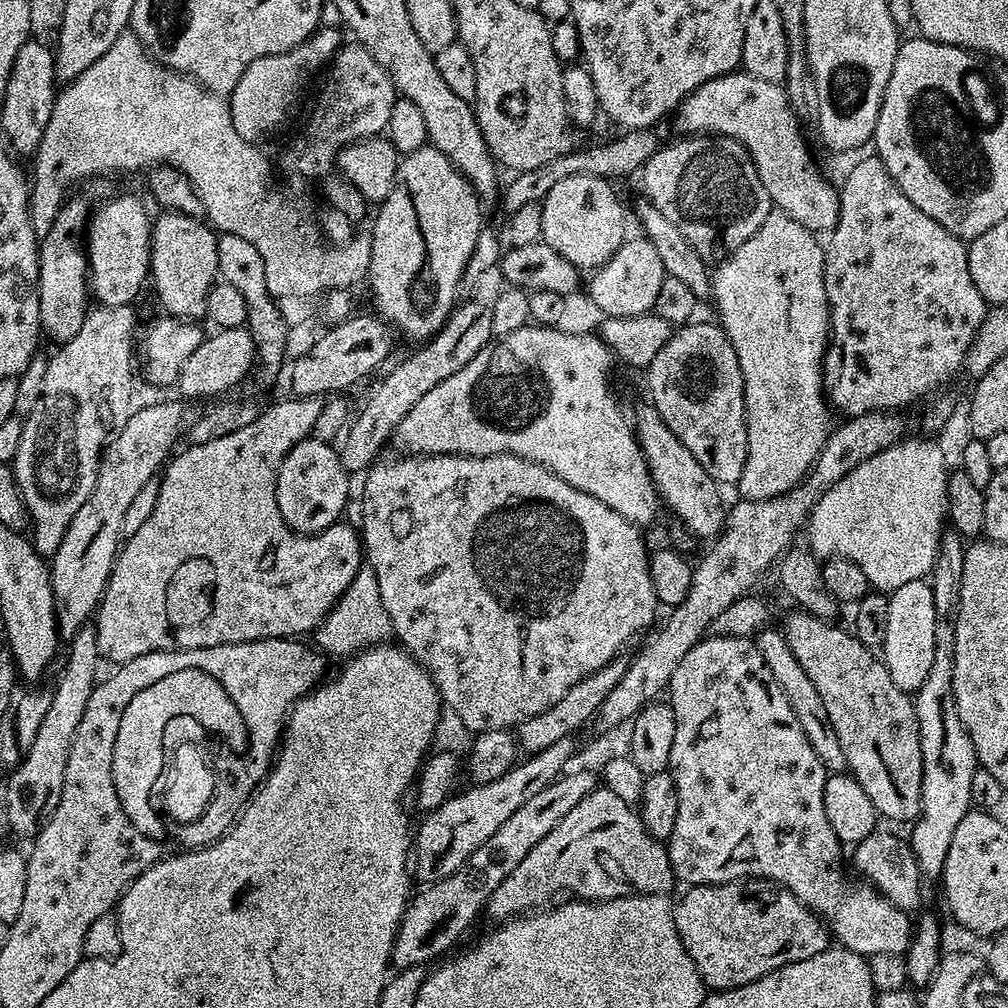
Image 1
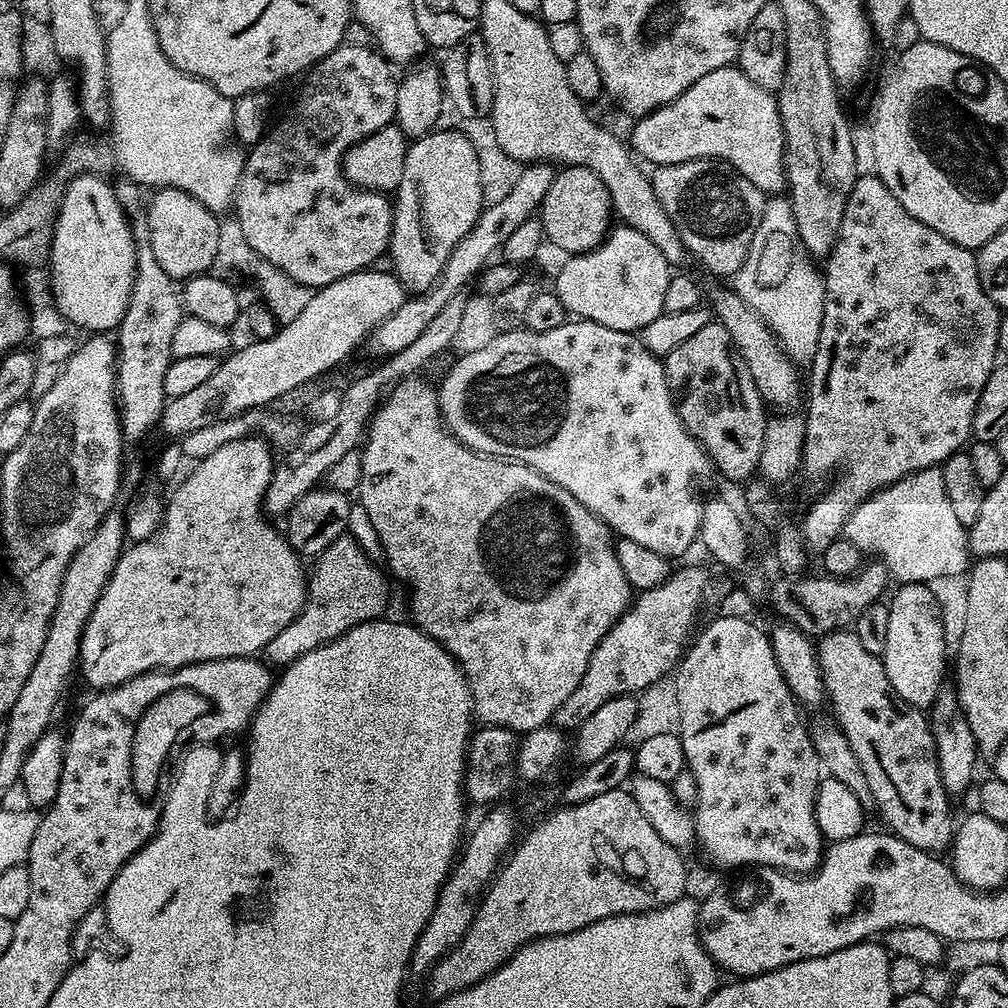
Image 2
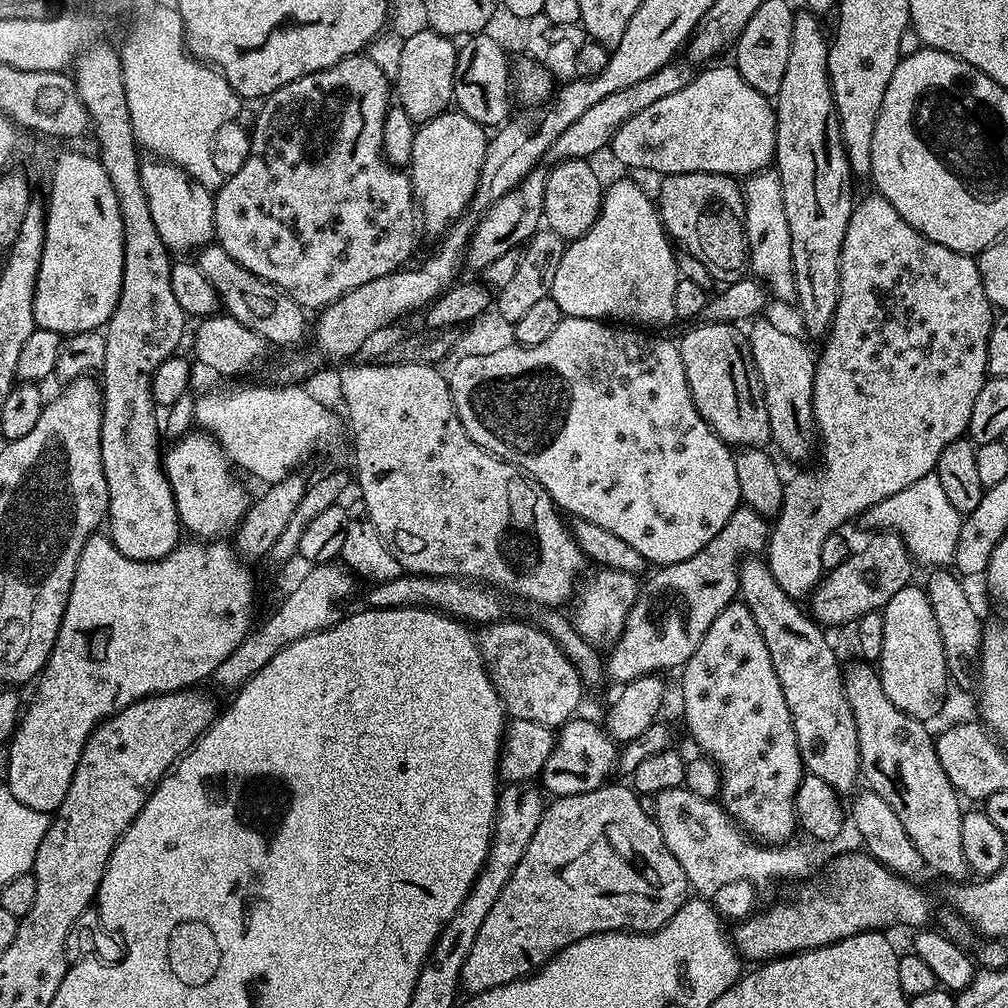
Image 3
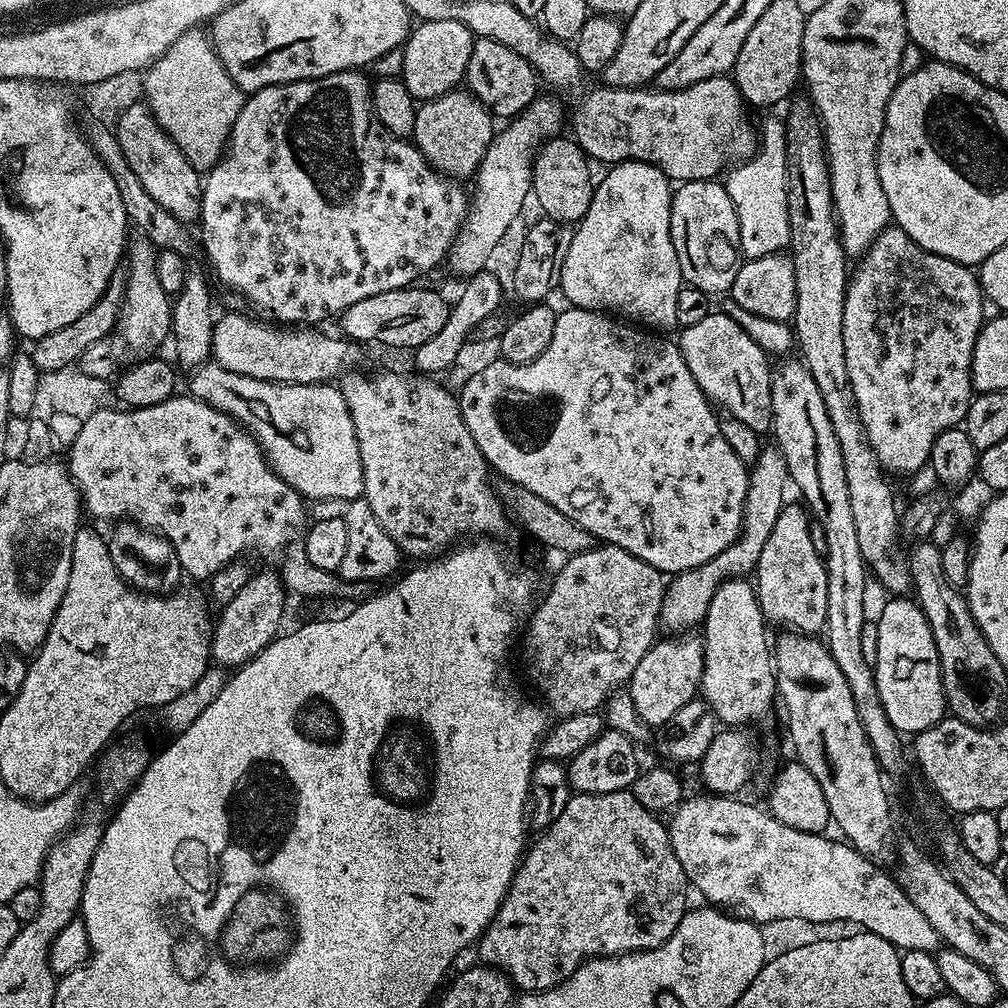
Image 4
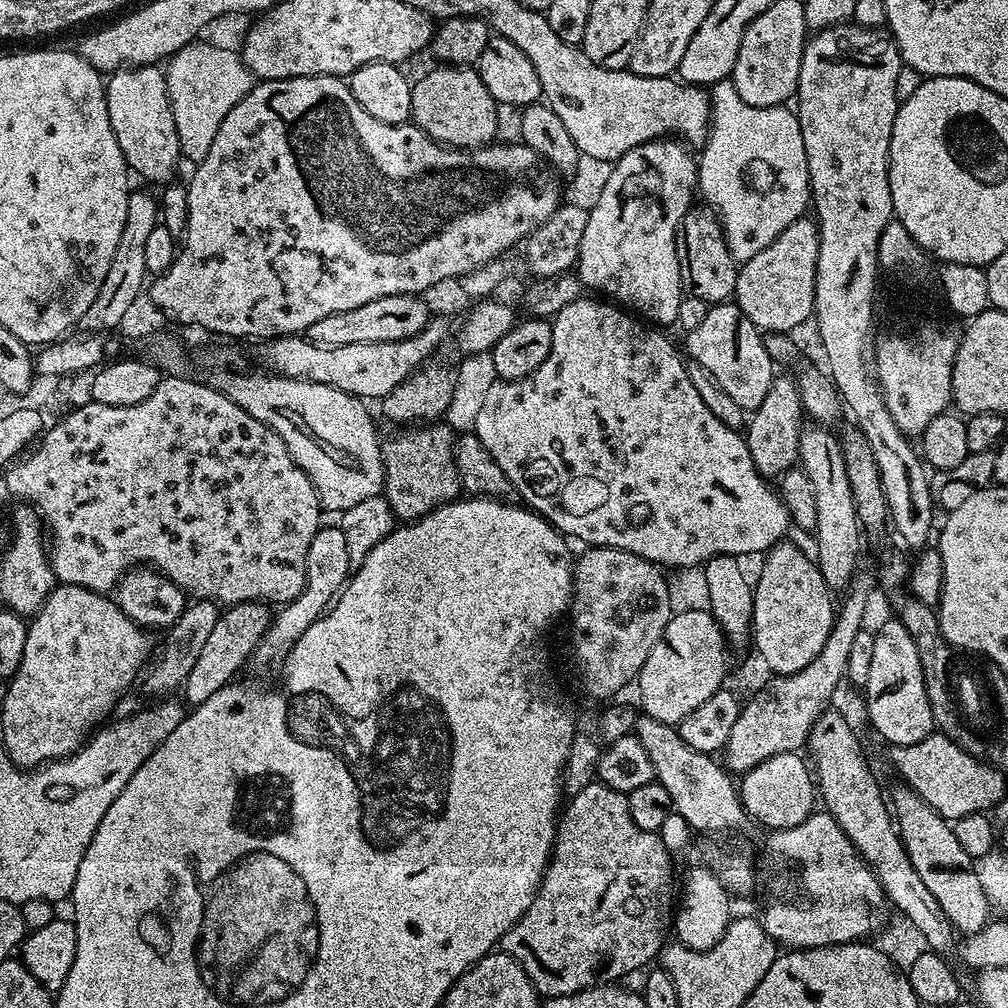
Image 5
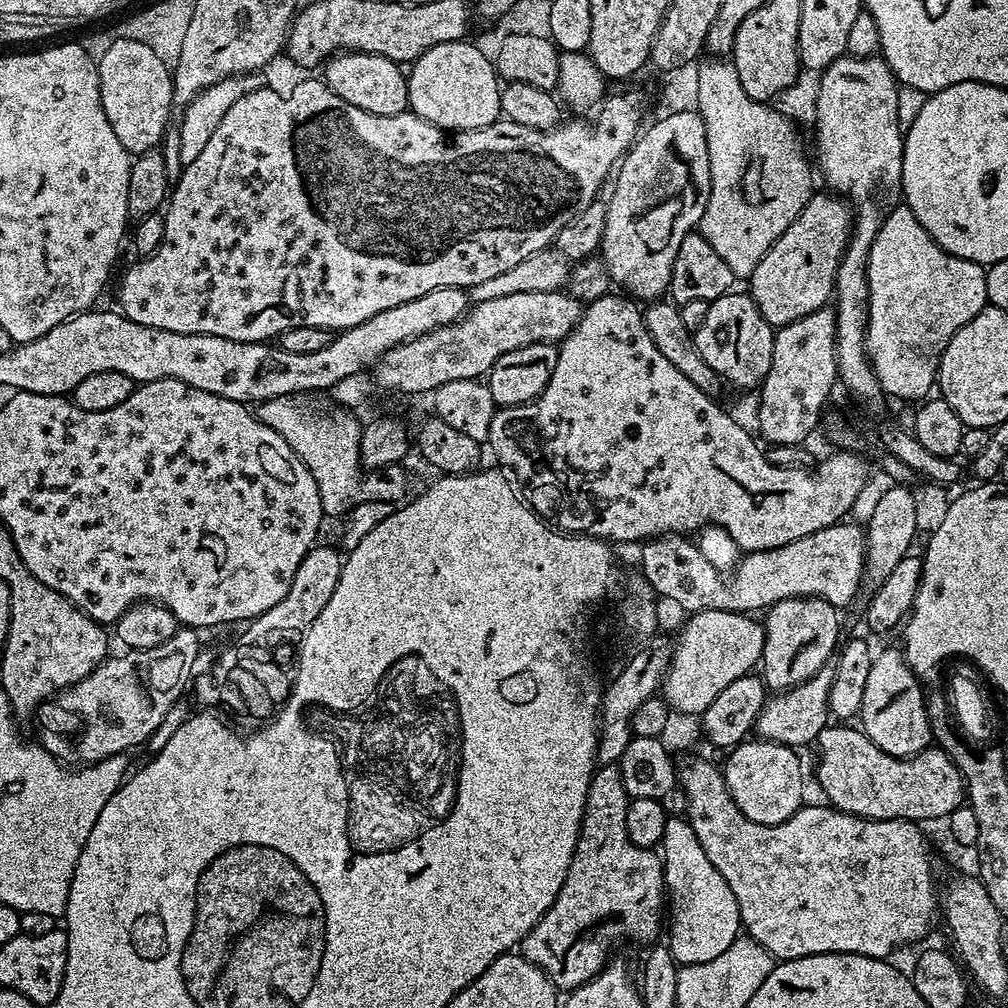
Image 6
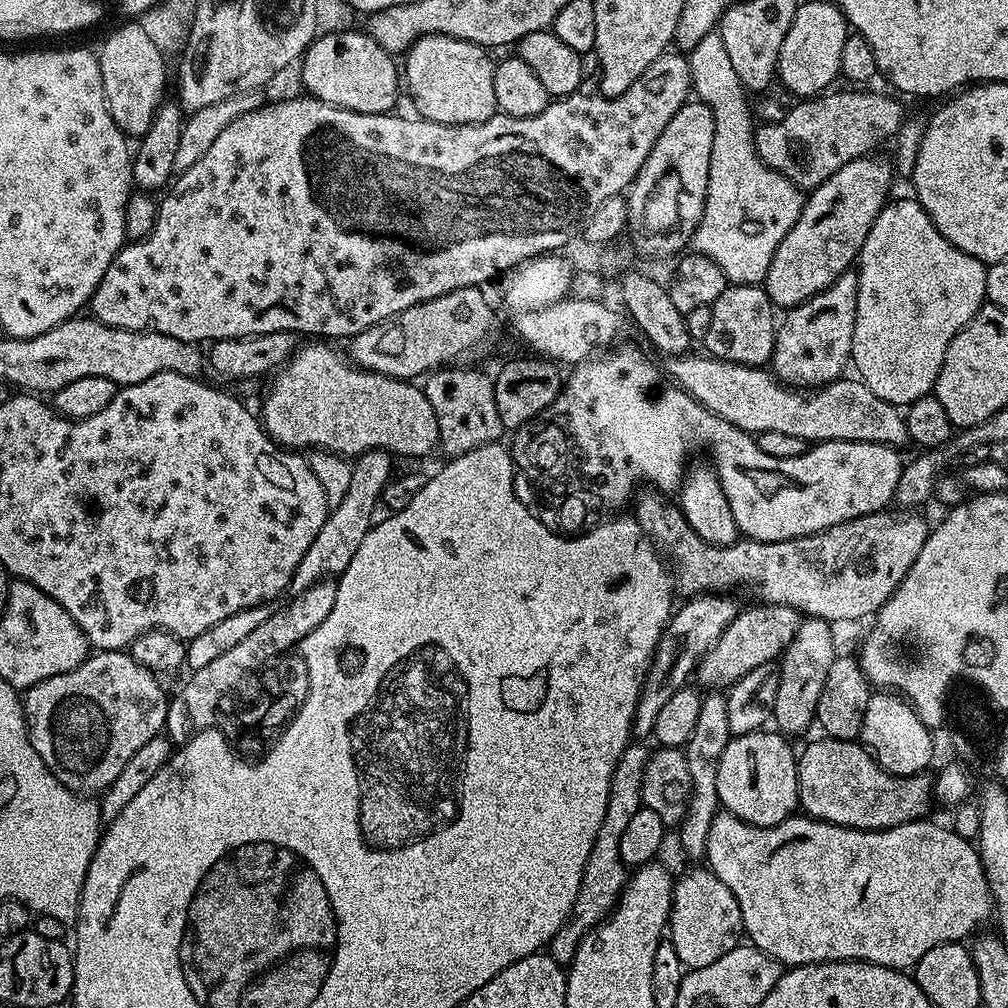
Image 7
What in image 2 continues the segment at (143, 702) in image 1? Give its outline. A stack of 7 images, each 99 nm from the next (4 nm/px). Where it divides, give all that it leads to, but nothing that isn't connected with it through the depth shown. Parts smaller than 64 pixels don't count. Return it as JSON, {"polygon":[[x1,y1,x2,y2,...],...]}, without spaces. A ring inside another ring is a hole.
{"polygon":[[176,688,158,698,145,710,136,723,136,733,132,743,132,784,142,798,148,798,156,792,160,784,160,775,164,772,164,763,172,752,172,743,191,726,195,720,203,721,210,711,210,705,204,697,189,688]]}

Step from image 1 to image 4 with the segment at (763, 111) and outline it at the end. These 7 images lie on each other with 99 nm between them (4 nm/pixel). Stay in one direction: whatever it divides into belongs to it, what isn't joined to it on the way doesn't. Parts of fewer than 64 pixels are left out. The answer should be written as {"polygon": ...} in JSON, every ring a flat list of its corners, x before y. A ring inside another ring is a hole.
{"polygon":[[715,76,714,78,706,78,706,82,698,82,689,88,682,90,674,90,673,92,662,92,653,90,648,86,641,86,638,88,611,88,607,86,600,86,600,88,592,88,580,101,576,104,576,109,571,109,570,112,570,128,574,133,574,139,579,144,584,155,591,158,593,161,601,160,604,166,611,166,620,164,623,160,637,160,638,162,646,162,652,164,655,168,661,168,665,176,672,182,683,182,685,180,710,180,719,177,729,166,735,166,745,160,751,158,758,147,758,132,752,124,748,121,749,109,746,107,742,94,738,90,736,81,728,76]]}

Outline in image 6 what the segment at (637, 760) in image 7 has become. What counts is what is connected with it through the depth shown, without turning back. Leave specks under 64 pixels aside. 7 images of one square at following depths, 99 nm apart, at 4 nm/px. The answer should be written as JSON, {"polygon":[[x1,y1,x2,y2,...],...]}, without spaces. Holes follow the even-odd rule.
{"polygon":[[597,767,566,882,554,906,518,945,519,955,545,972,557,990,571,990,593,980,609,963,616,944,627,936,648,946,660,932,660,911,666,908,664,862,653,849,630,842,626,834,629,799,619,767]]}

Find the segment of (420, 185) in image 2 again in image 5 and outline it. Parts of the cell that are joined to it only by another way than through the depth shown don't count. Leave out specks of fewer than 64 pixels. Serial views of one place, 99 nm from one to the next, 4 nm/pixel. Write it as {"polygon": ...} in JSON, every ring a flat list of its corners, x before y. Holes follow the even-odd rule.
{"polygon":[[436,66,412,85,412,120,427,136,449,148,483,148,496,136,498,105,472,66]]}

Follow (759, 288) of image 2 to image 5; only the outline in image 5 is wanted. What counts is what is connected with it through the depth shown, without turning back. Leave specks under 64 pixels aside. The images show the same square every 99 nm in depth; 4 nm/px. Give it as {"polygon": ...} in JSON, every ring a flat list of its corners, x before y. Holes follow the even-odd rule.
{"polygon":[[731,79,720,80,710,88,708,138,699,152,699,195,709,200,705,201,720,217,728,249,737,262,766,250,786,226,805,215,804,207,810,204,806,146,802,146,802,126,791,107,750,106,738,98]]}

